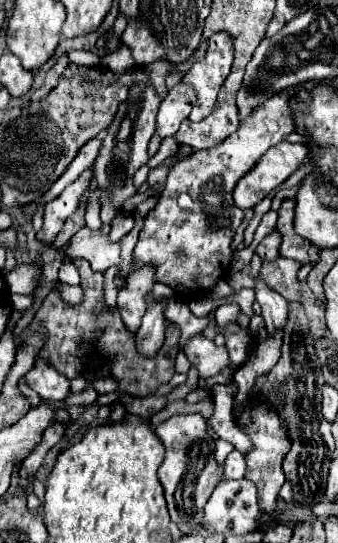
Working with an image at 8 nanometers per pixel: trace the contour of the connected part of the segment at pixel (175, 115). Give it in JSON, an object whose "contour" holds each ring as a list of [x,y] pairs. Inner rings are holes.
{"contour":[[[177,83],[167,97],[161,101],[159,115],[157,115],[157,133],[161,137],[173,137],[183,119],[189,117],[197,97],[191,85]]]}

